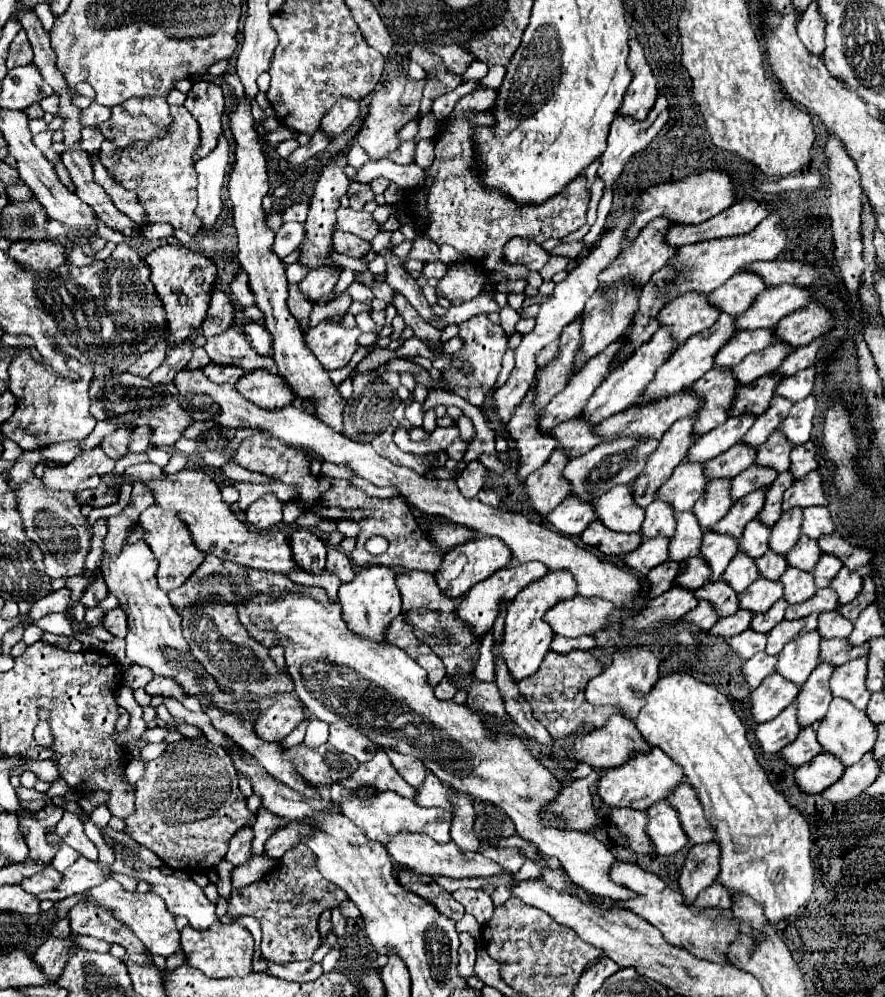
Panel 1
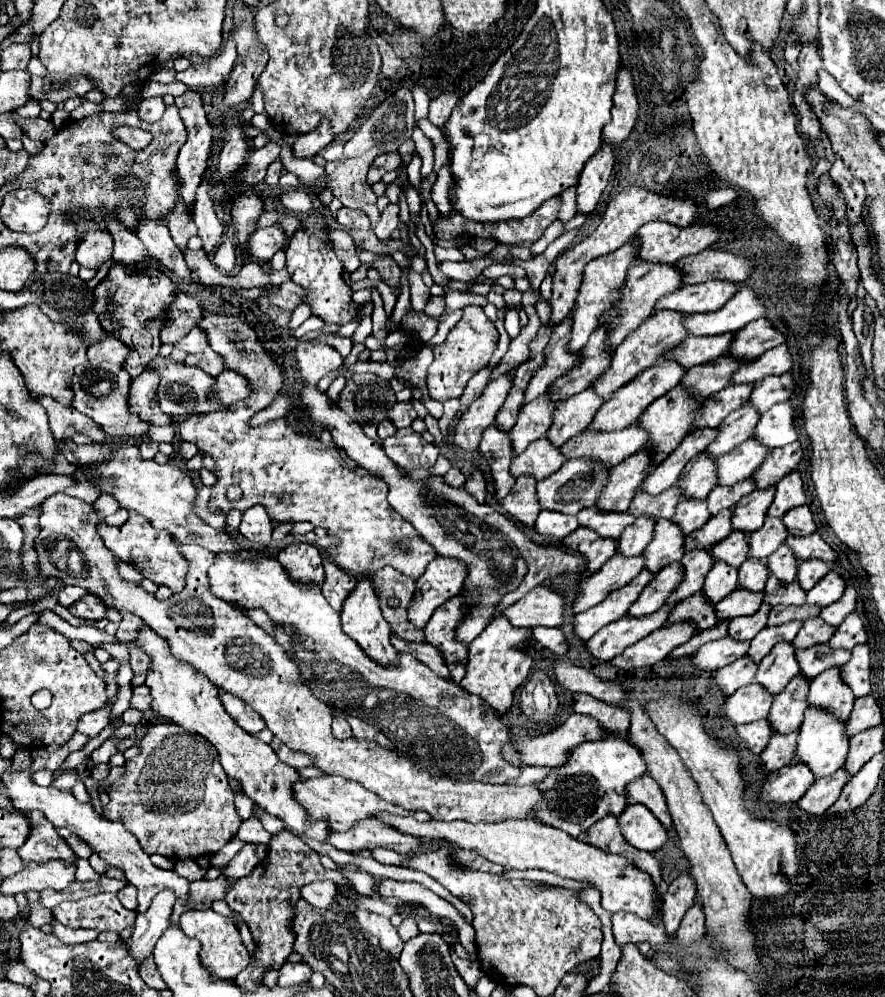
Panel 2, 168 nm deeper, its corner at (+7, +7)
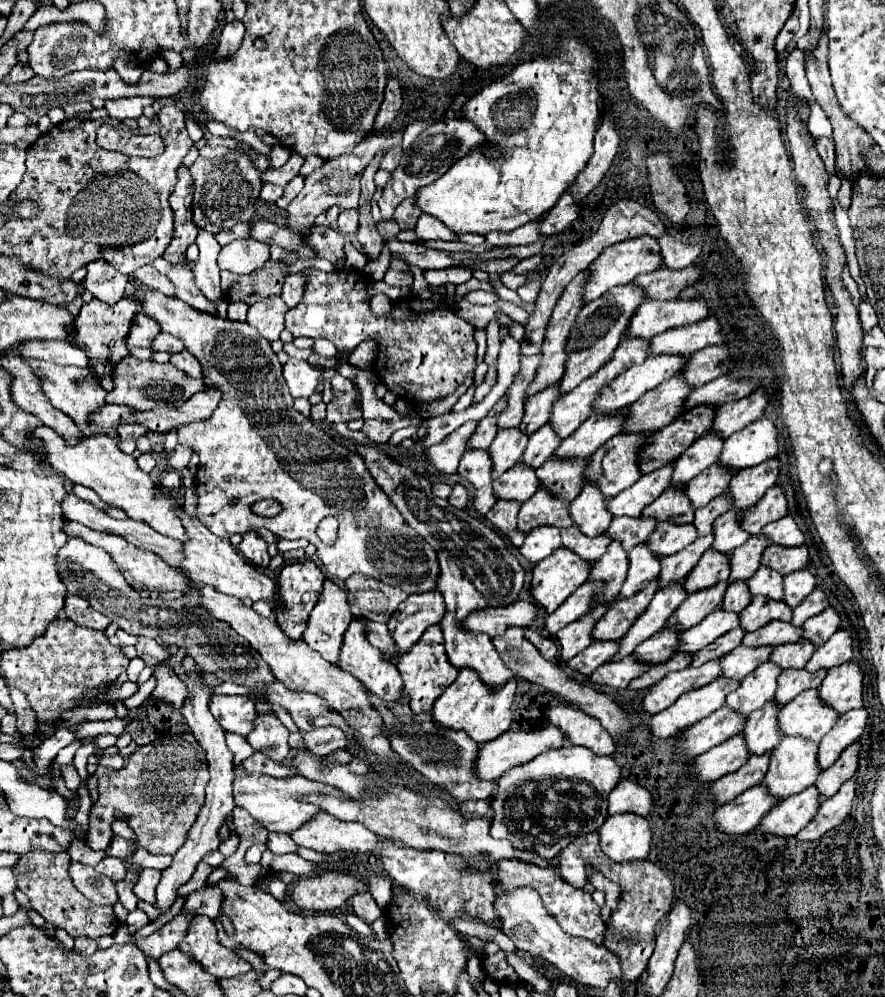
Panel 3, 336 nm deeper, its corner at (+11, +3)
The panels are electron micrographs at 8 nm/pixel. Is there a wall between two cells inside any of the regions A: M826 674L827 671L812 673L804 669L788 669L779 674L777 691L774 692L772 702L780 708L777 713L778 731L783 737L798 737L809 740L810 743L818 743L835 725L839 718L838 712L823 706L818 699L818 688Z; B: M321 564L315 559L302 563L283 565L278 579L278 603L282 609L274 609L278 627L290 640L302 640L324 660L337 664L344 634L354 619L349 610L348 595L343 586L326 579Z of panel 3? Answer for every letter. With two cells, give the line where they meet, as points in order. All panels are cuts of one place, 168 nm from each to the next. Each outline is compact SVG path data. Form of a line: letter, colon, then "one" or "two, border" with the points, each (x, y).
A: two, border (817, 689), (810, 688), (802, 691), (780, 709)
B: two, border (326, 579), (322, 585), (318, 600), (308, 616), (302, 638)

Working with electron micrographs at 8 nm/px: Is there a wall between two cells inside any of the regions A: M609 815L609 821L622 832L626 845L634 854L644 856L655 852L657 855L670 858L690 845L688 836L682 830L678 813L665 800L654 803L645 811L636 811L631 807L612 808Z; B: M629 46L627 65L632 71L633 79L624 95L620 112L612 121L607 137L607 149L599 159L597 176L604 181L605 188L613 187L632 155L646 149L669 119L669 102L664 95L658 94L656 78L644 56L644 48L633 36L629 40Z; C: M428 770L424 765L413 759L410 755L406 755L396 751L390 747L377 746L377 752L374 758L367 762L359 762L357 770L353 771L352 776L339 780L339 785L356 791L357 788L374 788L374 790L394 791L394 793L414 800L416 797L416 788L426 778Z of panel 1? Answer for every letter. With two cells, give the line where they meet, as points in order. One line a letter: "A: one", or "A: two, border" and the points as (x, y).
A: two, border (647, 810), (647, 823), (644, 830), (655, 851)
B: two, border (659, 95), (653, 107), (642, 119), (634, 119), (627, 115), (618, 114)
C: two, border (377, 750), (381, 750), (391, 766), (415, 788)

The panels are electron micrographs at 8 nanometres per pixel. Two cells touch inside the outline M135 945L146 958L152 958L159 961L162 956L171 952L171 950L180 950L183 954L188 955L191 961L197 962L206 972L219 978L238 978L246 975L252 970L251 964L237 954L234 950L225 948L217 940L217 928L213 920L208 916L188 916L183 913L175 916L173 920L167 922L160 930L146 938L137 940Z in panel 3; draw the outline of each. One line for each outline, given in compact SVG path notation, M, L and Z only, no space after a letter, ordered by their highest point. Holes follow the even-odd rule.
M180 913L173 920L167 922L160 930L156 930L153 934L146 938L137 940L135 945L146 958L152 958L159 961L162 956L178 949L178 945L183 940L187 927L191 923L192 916Z
M208 916L192 917L178 950L219 978L238 978L252 970L251 964L217 940L217 928Z

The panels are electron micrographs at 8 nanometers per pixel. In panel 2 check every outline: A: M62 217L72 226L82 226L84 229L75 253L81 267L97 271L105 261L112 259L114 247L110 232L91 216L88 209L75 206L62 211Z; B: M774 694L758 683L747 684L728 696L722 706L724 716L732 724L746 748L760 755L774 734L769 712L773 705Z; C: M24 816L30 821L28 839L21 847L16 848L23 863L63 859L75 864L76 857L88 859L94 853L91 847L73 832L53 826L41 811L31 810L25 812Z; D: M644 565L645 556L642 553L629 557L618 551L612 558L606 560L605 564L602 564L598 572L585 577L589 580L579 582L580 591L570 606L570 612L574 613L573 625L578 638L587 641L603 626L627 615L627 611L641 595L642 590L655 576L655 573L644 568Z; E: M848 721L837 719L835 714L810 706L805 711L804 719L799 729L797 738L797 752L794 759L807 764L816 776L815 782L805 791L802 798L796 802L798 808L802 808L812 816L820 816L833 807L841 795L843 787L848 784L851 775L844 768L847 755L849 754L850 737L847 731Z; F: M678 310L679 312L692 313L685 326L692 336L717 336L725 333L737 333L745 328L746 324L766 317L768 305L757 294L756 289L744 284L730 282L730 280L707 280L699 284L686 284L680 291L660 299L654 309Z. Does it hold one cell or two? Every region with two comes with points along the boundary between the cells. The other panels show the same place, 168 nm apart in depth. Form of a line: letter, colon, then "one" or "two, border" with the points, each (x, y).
A: one
B: two, border (767, 719), (762, 717), (748, 723), (734, 725)
C: two, border (56, 828), (58, 835), (76, 856)
D: two, border (643, 566), (626, 584), (613, 589), (603, 599), (574, 615)
E: two, border (843, 767), (839, 767), (831, 774), (816, 779)
F: two, border (739, 285), (737, 290), (719, 309), (693, 314)

